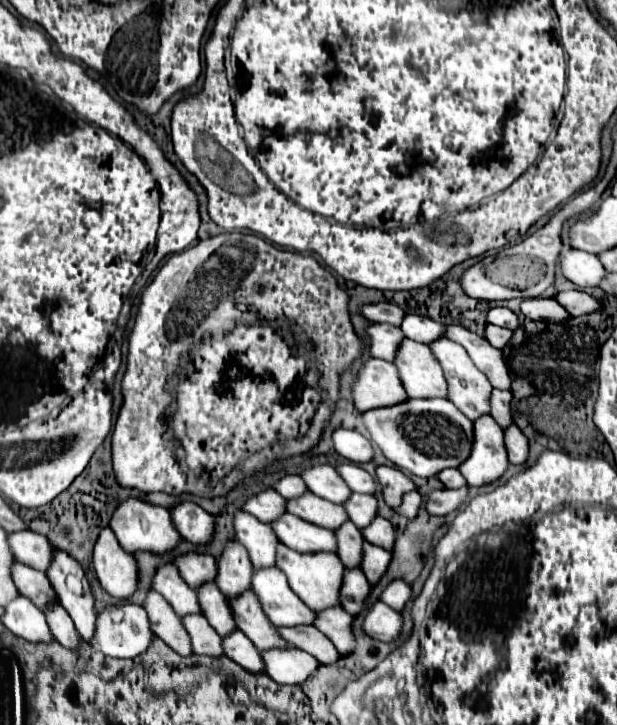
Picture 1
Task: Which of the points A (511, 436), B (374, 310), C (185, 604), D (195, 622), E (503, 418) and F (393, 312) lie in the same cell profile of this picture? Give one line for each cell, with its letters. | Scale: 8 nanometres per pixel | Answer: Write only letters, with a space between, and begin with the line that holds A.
A
B F
C
D
E

